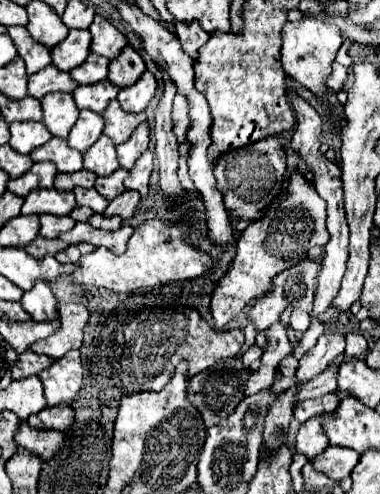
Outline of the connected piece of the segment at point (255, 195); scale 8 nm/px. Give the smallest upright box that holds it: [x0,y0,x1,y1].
[214,136,286,220]

